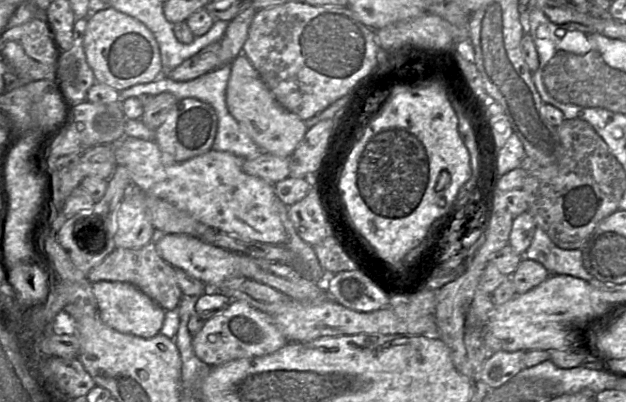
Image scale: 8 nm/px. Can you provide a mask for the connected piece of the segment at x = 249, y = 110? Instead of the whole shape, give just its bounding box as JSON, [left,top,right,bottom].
[226,53,307,158]

